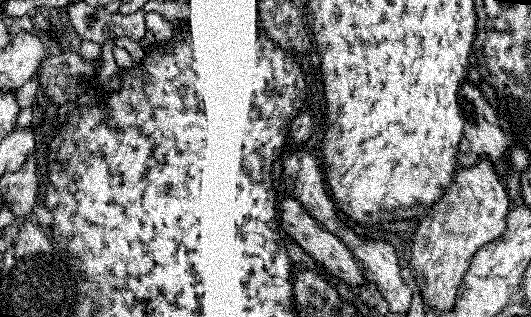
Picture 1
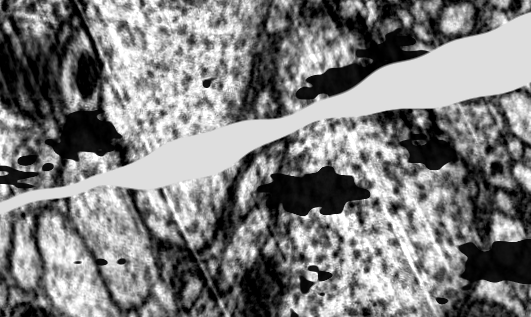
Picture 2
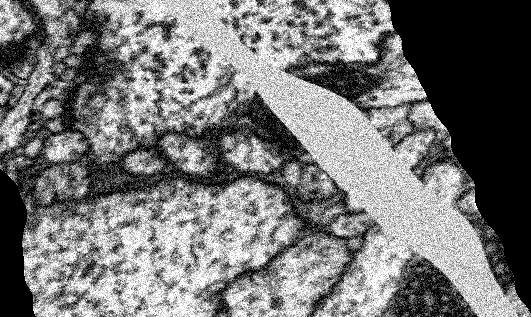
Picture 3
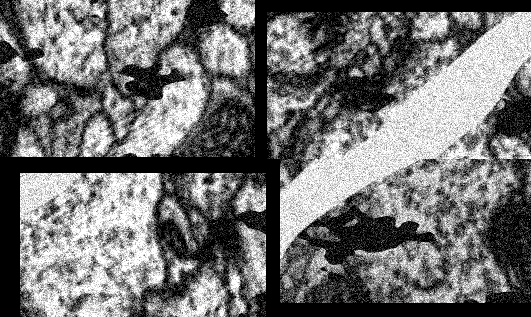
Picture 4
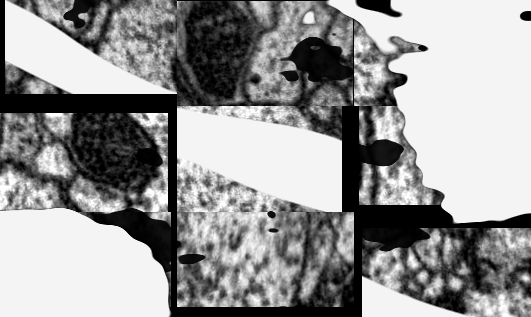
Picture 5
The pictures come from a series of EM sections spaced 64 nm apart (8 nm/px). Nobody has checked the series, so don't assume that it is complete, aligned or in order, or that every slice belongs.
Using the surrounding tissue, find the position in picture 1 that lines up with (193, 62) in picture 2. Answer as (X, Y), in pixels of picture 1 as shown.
(376, 77)

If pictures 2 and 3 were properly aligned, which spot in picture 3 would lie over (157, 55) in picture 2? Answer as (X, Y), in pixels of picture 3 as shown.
(139, 294)

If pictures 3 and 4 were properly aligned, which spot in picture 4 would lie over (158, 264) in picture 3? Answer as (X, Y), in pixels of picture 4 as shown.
(85, 257)

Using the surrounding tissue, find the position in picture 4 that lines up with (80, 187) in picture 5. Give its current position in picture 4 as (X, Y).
(15, 74)

